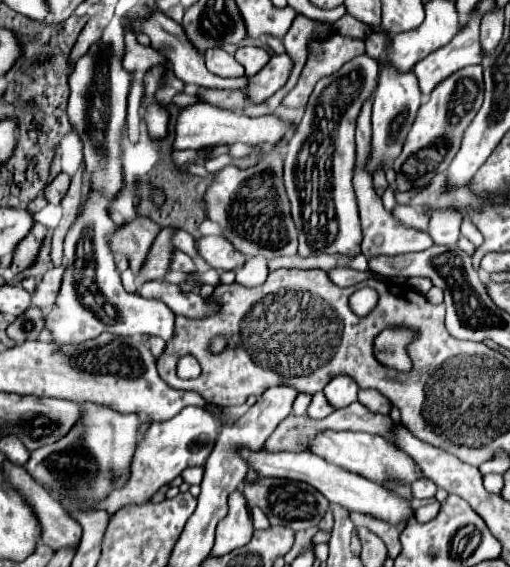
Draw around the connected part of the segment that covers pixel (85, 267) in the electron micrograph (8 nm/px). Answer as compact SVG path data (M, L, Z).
M96 41L90 51L76 61L68 83L68 119L84 147L84 169L90 173L90 189L64 239L64 263L68 265L58 299L46 313L46 327L52 331L52 339L58 345L94 339L104 331L114 335L158 335L170 339L174 333L174 313L162 301L124 291L108 239L118 229L110 219L110 203L124 187L122 135L132 73L122 67L122 61L112 53L110 45Z

